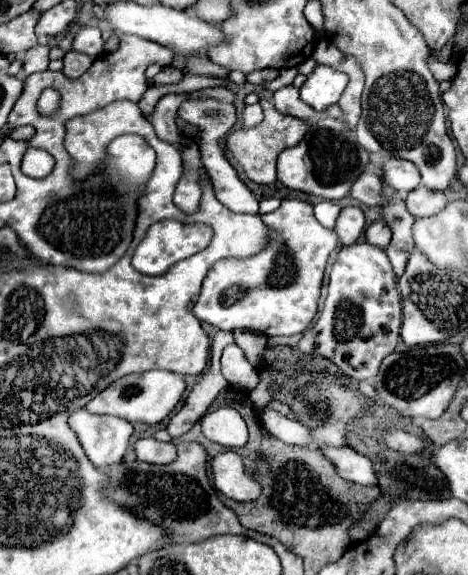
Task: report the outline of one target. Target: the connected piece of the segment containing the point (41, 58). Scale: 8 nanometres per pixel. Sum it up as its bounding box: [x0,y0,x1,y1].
[23,46,49,74]

